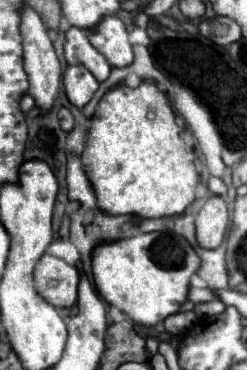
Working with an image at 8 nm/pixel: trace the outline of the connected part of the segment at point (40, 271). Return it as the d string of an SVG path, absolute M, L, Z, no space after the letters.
M43 254L35 266L35 290L57 308L69 308L77 302L79 280L75 266L49 254Z

